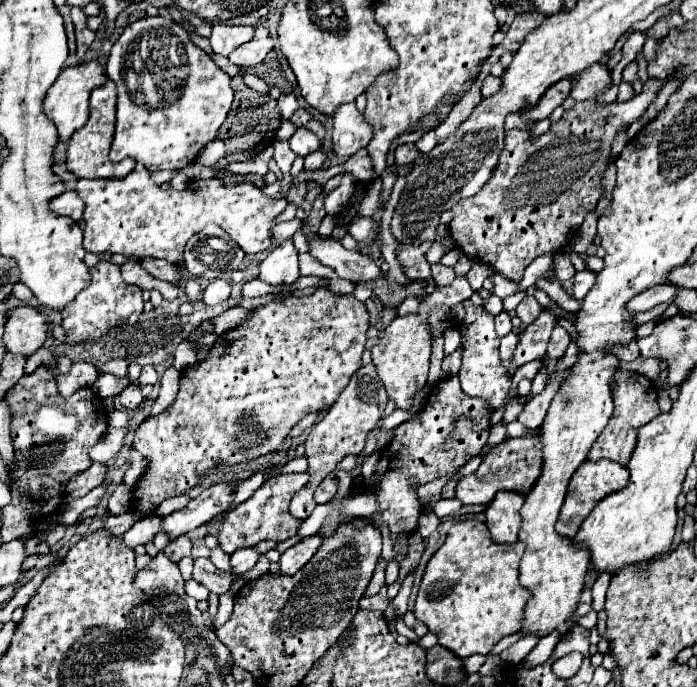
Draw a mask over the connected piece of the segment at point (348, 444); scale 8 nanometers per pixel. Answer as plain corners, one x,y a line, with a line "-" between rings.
372,363
360,367
352,377
350,383
346,385
346,389
340,393
340,397
336,399
336,403
328,409
328,413
312,425
312,431
308,433
306,441
304,441
304,455
308,457
308,473
310,473
310,481
304,489
296,492
290,501
290,511
296,519
306,519
314,507
314,489
318,487
318,483
336,469
338,461
342,461
346,455
350,453
362,453
364,443
366,443
366,433
378,423
378,419
384,413
384,407
388,403
386,397
386,389
378,379
376,367

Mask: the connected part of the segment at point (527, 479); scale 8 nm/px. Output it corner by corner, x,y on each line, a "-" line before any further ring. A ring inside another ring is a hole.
530,431
530,435
522,439
506,439
500,445
492,447
482,459
480,467
472,475
460,479
460,483
456,485
456,499
460,499
462,503
488,505
500,489
526,493
540,475
540,441
536,433
538,431

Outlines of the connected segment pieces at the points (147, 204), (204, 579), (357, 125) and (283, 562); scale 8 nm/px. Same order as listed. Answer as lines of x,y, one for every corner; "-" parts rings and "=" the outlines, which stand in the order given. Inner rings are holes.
136,165
134,171
122,179
78,179
76,193
84,201
84,249
90,253
122,253
122,255
134,255
136,259
144,257
158,257
166,259
170,263
178,263
184,251
186,241
202,231
208,223
220,225
238,245
244,253
258,253
264,249
270,249
272,245
272,227
276,225
278,215
286,209
288,201
272,199
262,193
260,187
254,183
238,183
234,187
224,185
220,179
198,179
188,183
186,189
160,189
152,179
148,169
144,165
=
196,559
192,577
198,583
202,583
208,591
218,593
218,595
226,593
230,589
230,583
232,583
232,575
214,567
214,563
210,559
=
344,103
336,109
334,117
334,153
340,157
352,157
358,149
366,147
372,139
372,127
366,125
364,115
354,103
=
310,535
310,537
304,537
302,541
298,541
296,545
292,545
290,549
286,549
278,561
280,573
294,575
296,571
300,571
316,553
316,549
320,547
320,541
322,541
320,535

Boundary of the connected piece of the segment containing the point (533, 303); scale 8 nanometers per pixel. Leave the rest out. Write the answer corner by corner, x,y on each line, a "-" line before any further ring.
528,295
520,301
520,305
516,307
516,315
522,319
524,325
530,325
532,321
536,321
536,317
542,313
542,305
534,299
534,295

